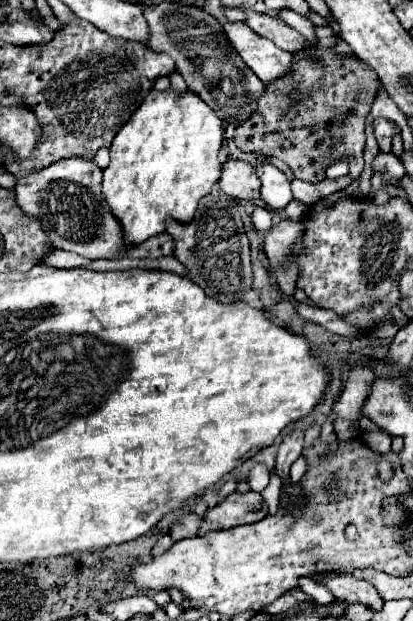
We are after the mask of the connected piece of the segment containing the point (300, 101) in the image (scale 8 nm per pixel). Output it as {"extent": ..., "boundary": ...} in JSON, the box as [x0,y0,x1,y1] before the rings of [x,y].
{"extent":[234,26,378,182],"boundary":[[[314,26],[318,42],[308,42],[304,54],[292,54],[292,66],[288,72],[276,78],[276,82],[264,84],[264,94],[258,98],[258,110],[250,116],[244,124],[236,128],[234,142],[240,152],[254,152],[254,154],[268,154],[280,158],[284,164],[290,166],[296,178],[306,182],[324,180],[324,170],[340,160],[348,158],[352,162],[352,176],[358,178],[364,160],[364,126],[370,114],[370,108],[378,96],[378,76],[368,64],[354,56],[340,56],[336,54],[336,46],[342,42],[340,36],[334,34],[332,26]]]}

